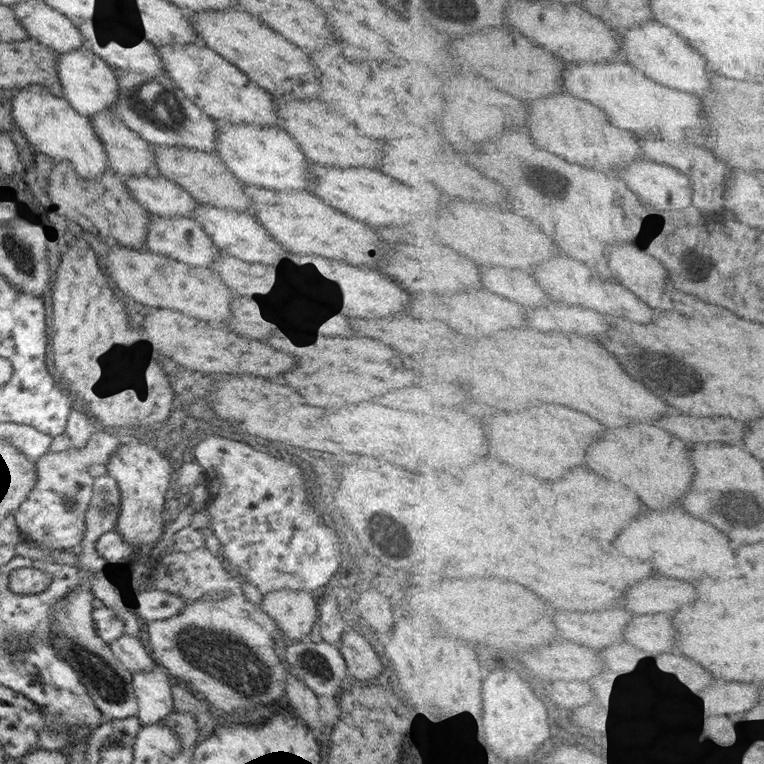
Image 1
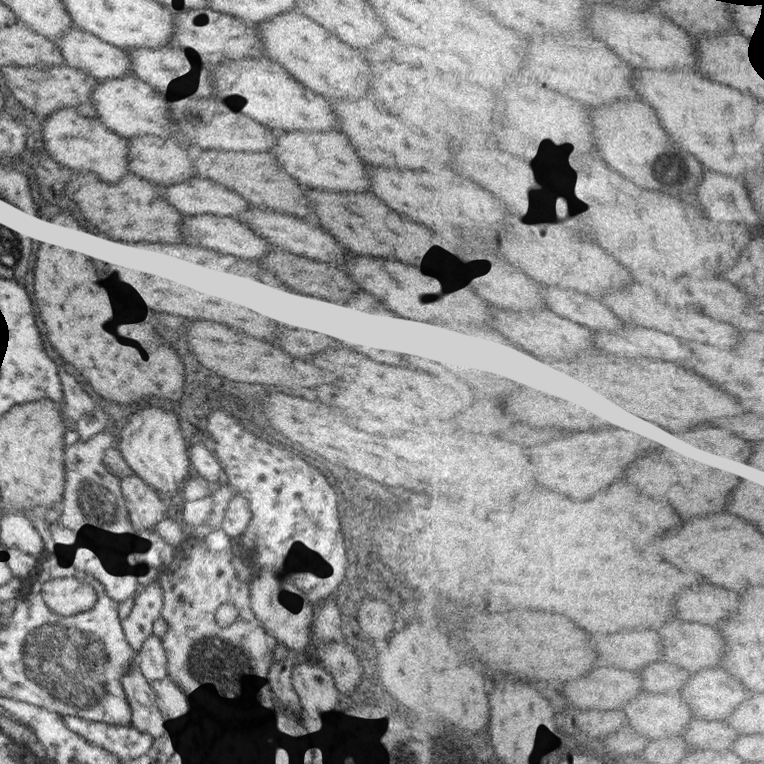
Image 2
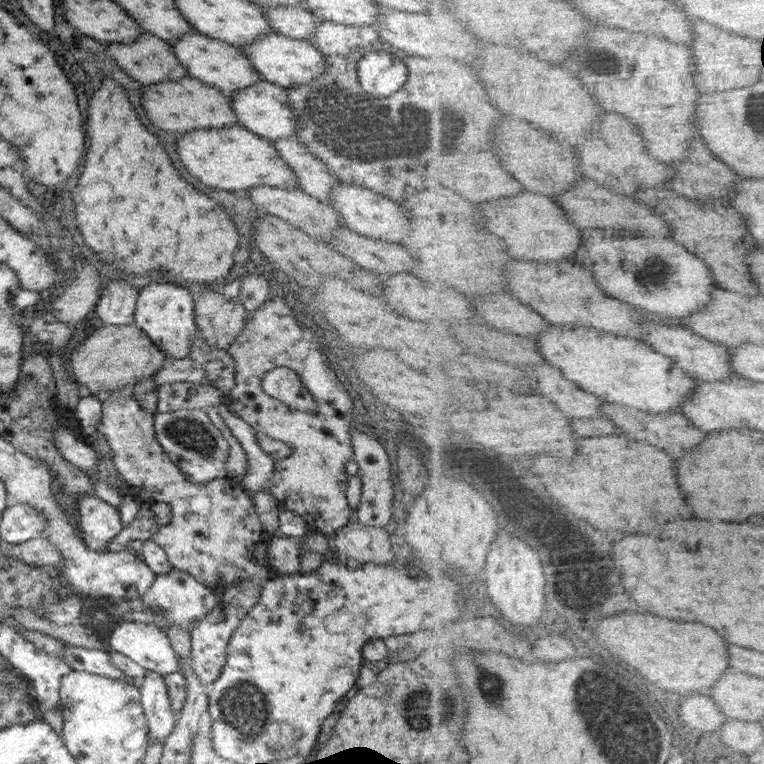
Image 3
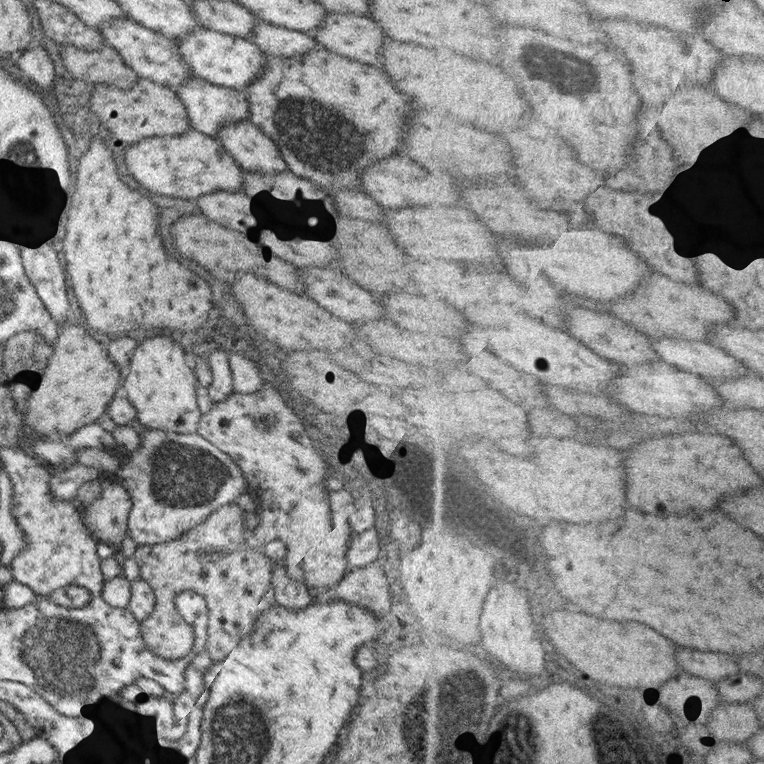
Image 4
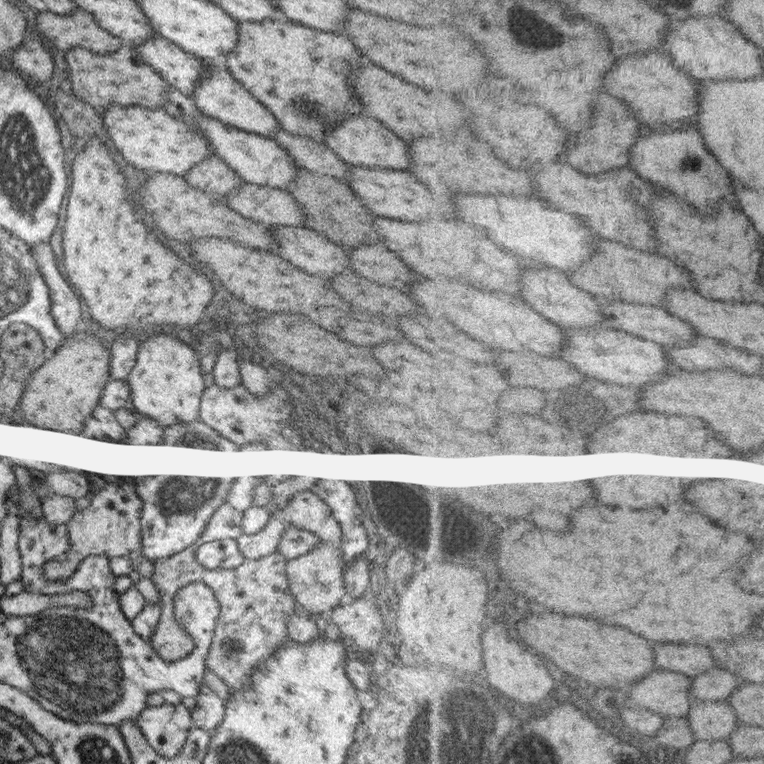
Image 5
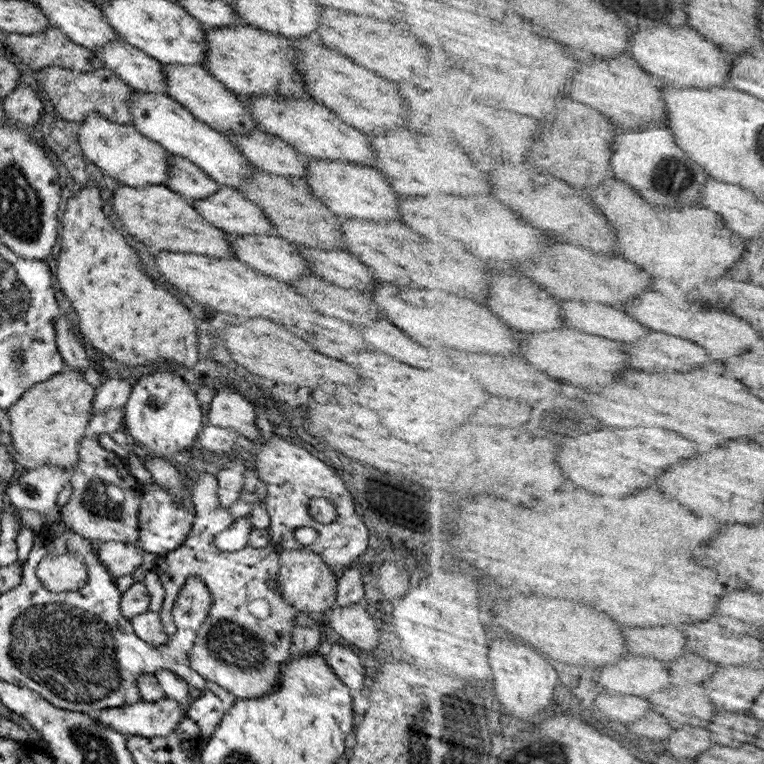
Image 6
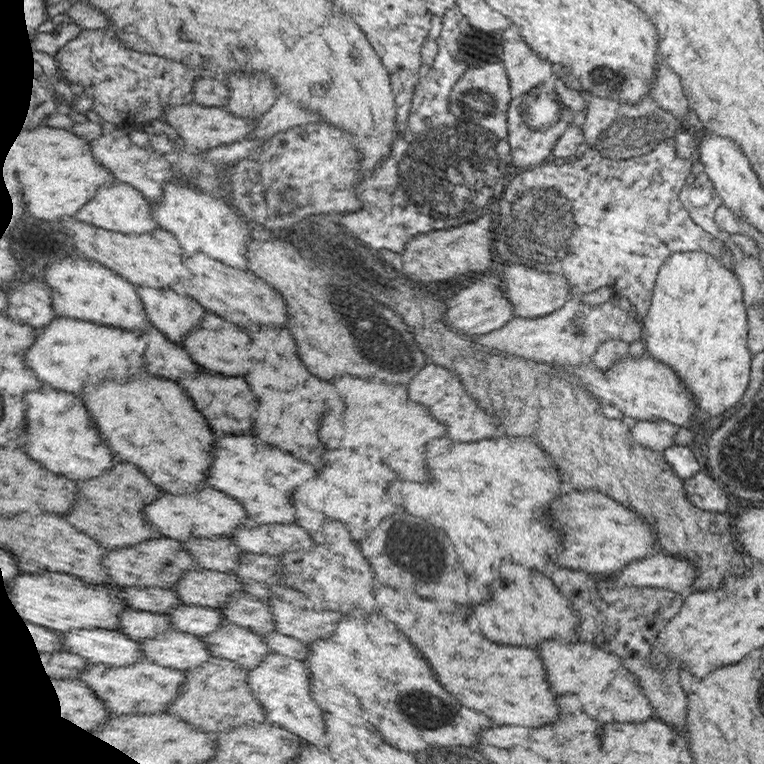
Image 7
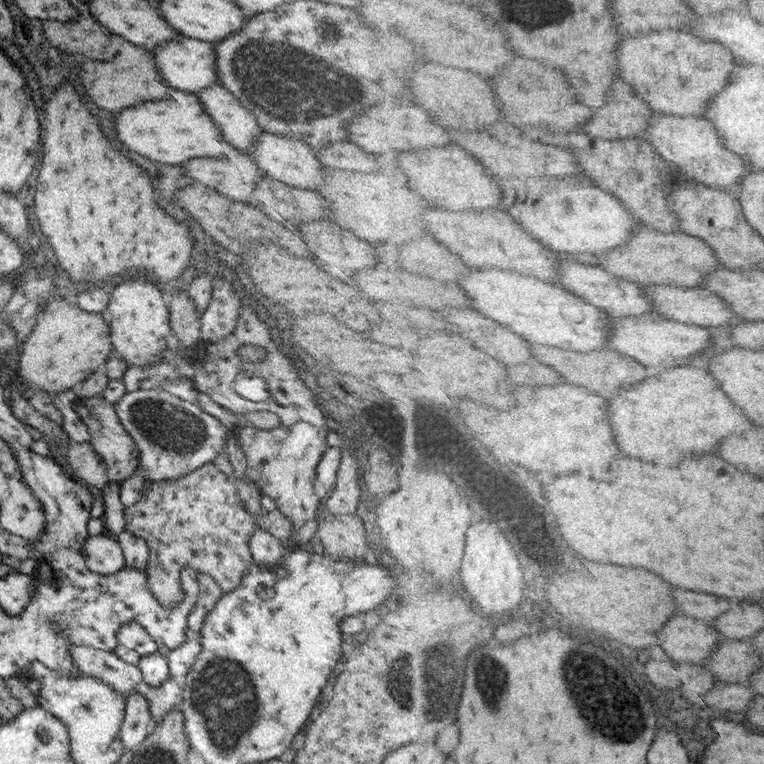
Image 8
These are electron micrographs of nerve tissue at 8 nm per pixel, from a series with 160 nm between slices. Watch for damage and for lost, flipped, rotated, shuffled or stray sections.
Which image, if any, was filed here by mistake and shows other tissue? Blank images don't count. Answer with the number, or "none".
7

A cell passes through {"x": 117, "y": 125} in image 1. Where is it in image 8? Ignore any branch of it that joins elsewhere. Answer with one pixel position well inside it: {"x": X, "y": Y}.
{"x": 232, "y": 176}

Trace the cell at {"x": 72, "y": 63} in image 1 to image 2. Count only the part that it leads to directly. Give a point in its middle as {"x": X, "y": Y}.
{"x": 125, "y": 104}

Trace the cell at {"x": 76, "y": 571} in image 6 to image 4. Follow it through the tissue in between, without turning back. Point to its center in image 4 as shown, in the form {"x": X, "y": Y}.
{"x": 107, "y": 518}

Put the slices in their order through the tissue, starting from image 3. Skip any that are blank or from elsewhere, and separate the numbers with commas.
3, 8, 4, 5, 6, 2, 1

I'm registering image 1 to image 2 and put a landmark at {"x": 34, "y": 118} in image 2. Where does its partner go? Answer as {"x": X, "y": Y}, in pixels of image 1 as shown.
{"x": 27, "y": 101}

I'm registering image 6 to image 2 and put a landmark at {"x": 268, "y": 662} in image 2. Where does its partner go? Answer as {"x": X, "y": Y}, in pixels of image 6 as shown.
{"x": 287, "y": 649}

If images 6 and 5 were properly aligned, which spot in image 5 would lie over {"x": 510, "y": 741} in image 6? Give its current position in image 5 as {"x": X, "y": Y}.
{"x": 509, "y": 753}

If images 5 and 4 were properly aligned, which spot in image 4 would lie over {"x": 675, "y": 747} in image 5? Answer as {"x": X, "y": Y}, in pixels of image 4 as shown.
{"x": 671, "y": 745}

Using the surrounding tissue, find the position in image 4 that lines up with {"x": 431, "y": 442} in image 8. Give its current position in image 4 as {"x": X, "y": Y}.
{"x": 460, "y": 477}

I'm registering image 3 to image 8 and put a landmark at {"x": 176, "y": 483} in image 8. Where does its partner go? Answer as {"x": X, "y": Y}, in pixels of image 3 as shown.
{"x": 201, "y": 506}

